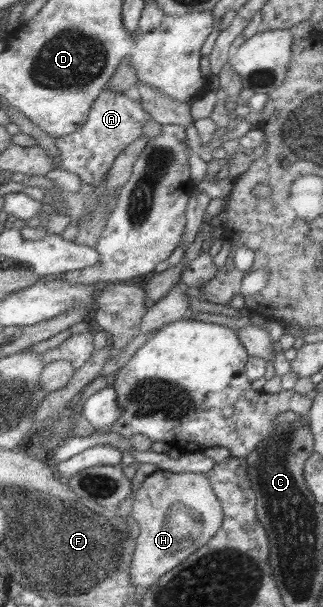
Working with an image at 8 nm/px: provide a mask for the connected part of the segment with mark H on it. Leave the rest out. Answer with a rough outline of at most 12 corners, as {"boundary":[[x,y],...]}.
{"boundary":[[205,473],[134,493],[129,583],[145,590],[220,528]]}

